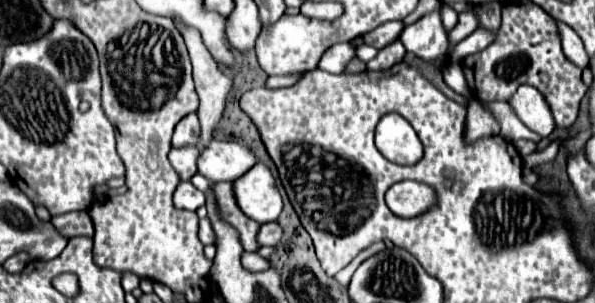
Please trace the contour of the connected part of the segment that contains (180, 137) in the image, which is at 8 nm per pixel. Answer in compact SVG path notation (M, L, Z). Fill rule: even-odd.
M197 113L185 115L173 133L173 147L183 147L183 145L197 145L199 147L199 121Z

